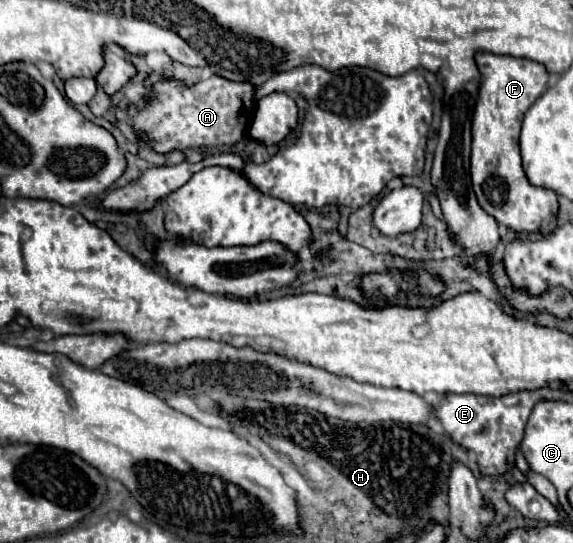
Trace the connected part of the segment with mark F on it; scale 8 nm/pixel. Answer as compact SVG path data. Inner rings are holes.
M481 52L475 56L483 76L479 98L473 114L473 152L471 152L471 182L481 208L509 230L549 234L557 228L557 194L545 188L531 186L519 156L519 130L529 106L547 90L549 72L543 64Z

